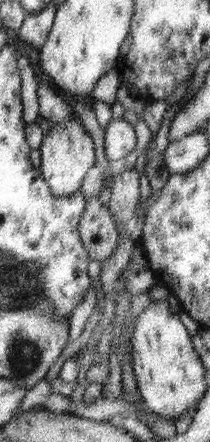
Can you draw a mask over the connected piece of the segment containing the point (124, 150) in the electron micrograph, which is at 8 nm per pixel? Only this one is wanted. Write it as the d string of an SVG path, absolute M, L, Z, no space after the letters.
M110 120L105 129L104 148L110 161L129 156L137 146L135 128L125 120Z

